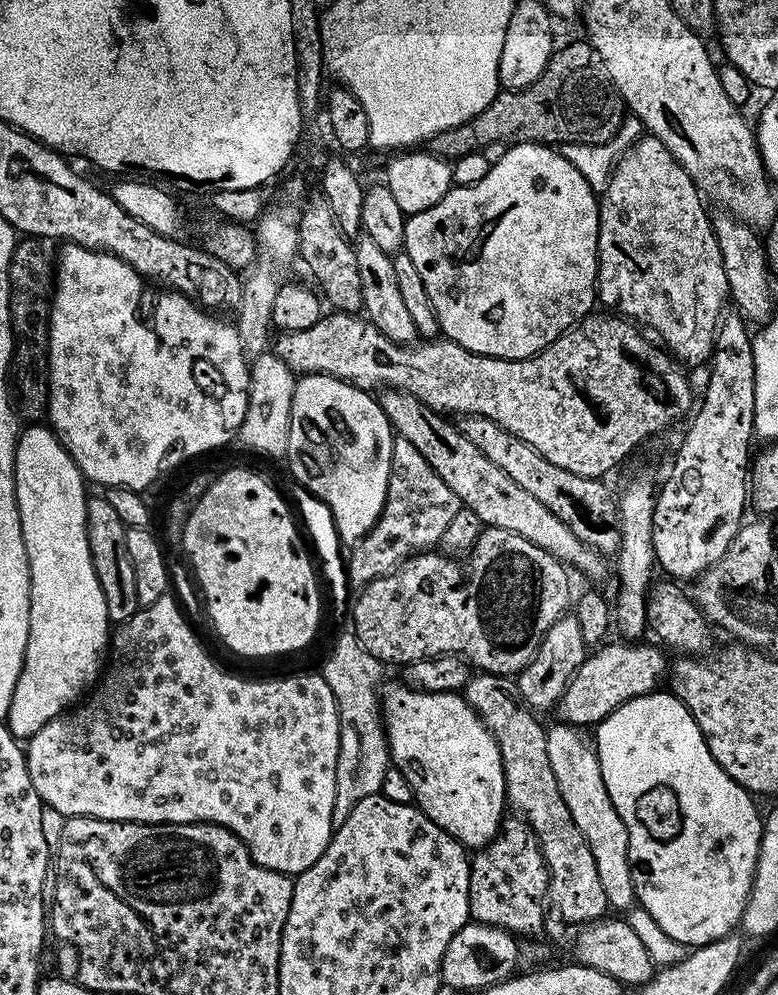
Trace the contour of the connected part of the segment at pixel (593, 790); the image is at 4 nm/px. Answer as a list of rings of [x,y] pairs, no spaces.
[[[559,727],[550,732],[554,778],[558,778],[558,786],[562,790],[562,798],[570,810],[572,820],[594,854],[594,862],[598,866],[598,878],[608,896],[609,905],[613,909],[628,908],[634,904],[632,867],[628,857],[630,850],[628,827],[610,798],[610,790],[606,790],[606,782],[602,778],[602,766],[596,757],[595,747],[589,741],[588,744],[584,741],[585,733],[579,727]]]

